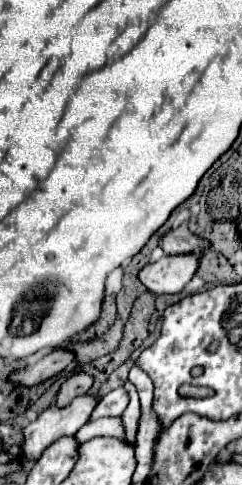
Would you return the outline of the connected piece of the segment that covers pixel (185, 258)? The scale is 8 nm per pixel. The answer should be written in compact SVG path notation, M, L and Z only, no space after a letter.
M196 254L164 256L140 270L140 282L154 294L178 294L198 270Z

